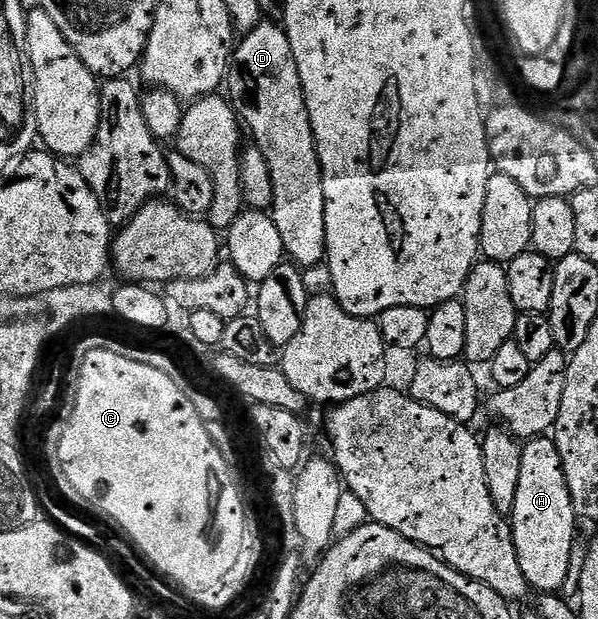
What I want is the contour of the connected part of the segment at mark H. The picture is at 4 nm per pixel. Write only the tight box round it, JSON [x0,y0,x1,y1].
[511,435,579,582]

